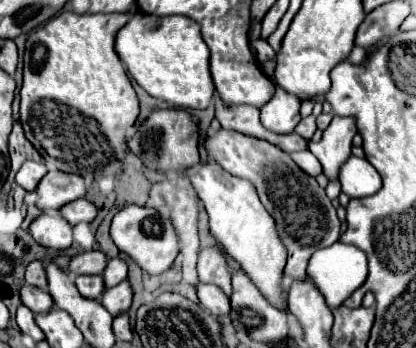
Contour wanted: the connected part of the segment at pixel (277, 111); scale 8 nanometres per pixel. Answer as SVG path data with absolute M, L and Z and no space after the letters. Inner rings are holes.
M276 86L274 98L260 108L260 120L268 130L276 134L288 134L300 122L300 100Z

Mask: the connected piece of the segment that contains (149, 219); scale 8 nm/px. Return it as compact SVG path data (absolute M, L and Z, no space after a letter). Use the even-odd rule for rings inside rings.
M126 206L126 208L122 208L112 218L110 236L112 236L114 244L122 252L126 252L148 274L166 272L180 252L178 236L176 236L172 222L162 218L154 208L148 208L148 206Z

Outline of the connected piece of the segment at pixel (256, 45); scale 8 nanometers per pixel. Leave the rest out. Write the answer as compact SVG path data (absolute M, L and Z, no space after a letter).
M254 40L252 42L252 50L254 50L258 62L266 62L268 58L272 58L272 54L276 54L266 40Z

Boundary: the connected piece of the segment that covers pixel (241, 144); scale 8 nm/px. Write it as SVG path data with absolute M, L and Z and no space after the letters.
M218 130L212 136L208 136L206 150L210 154L210 160L218 162L226 172L246 178L256 186L260 202L274 218L278 236L288 250L284 276L290 276L294 280L304 280L306 266L314 250L330 246L340 238L340 220L324 188L318 186L316 178L304 174L294 164L290 154L286 154L278 146L272 146L270 142L252 136L244 136L234 130Z

